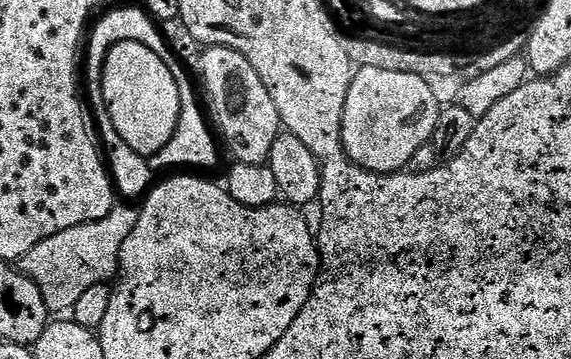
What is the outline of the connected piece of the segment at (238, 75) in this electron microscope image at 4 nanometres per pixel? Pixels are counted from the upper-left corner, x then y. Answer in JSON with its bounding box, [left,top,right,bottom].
[201,46,284,164]

